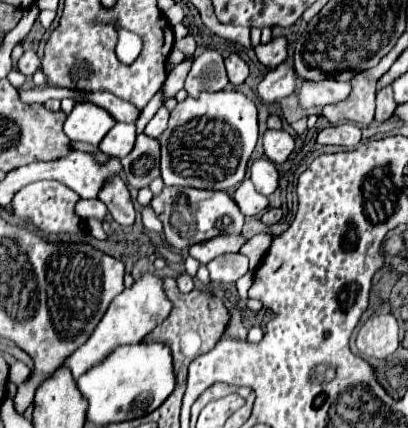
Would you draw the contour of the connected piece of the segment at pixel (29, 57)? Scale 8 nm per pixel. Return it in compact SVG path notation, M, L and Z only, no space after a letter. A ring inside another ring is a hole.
M32 49L26 51L18 61L18 71L24 75L34 75L38 69L40 69L40 59L38 59L36 51L32 51Z

